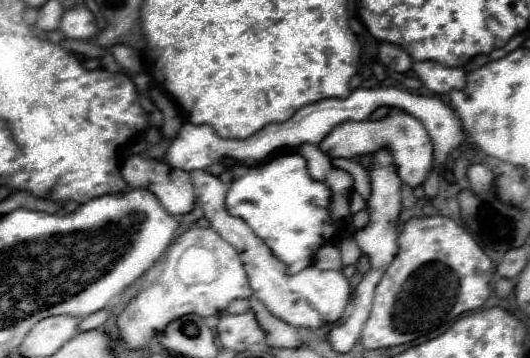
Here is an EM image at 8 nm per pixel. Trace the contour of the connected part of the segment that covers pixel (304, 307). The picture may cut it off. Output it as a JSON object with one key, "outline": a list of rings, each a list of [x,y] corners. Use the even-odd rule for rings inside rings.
{"outline":[[[195,170],[191,174],[191,180],[195,186],[197,200],[205,212],[205,218],[211,222],[211,228],[217,230],[217,234],[239,252],[253,296],[259,302],[263,302],[273,316],[287,320],[287,324],[291,326],[309,328],[309,330],[321,328],[325,324],[333,324],[345,316],[353,290],[349,286],[349,280],[339,270],[319,270],[317,266],[307,266],[301,274],[287,276],[283,262],[271,256],[271,250],[251,232],[251,228],[243,220],[227,214],[225,194],[229,186],[205,170]]]}

